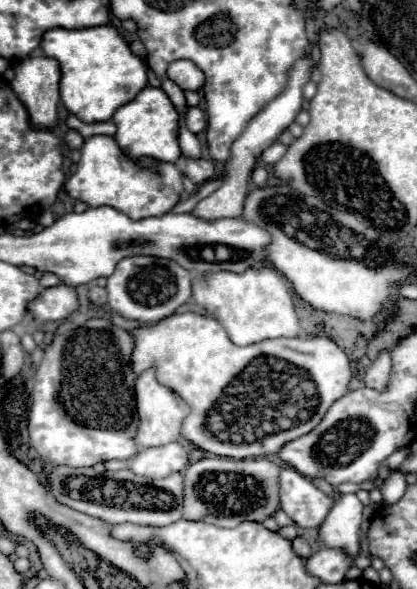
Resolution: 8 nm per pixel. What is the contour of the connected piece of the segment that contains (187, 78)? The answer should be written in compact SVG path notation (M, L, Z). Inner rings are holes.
M173 61L167 69L167 77L173 79L183 91L201 91L205 85L203 71L193 61Z

